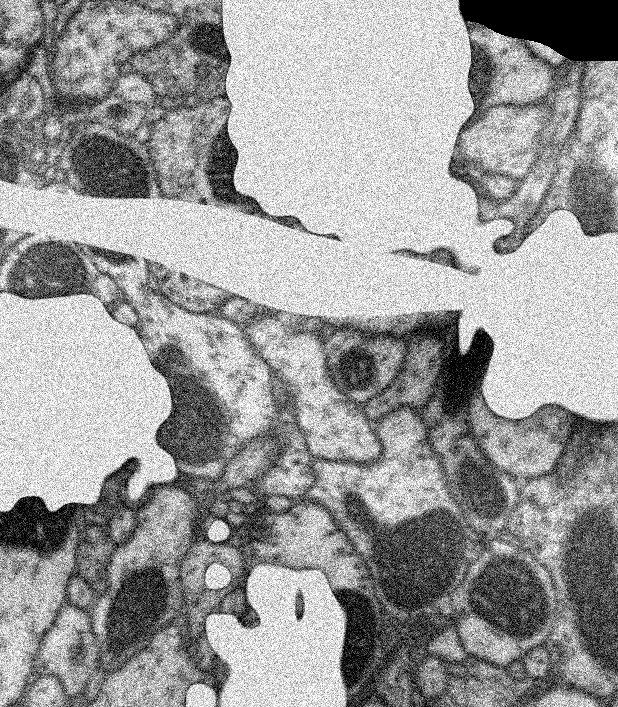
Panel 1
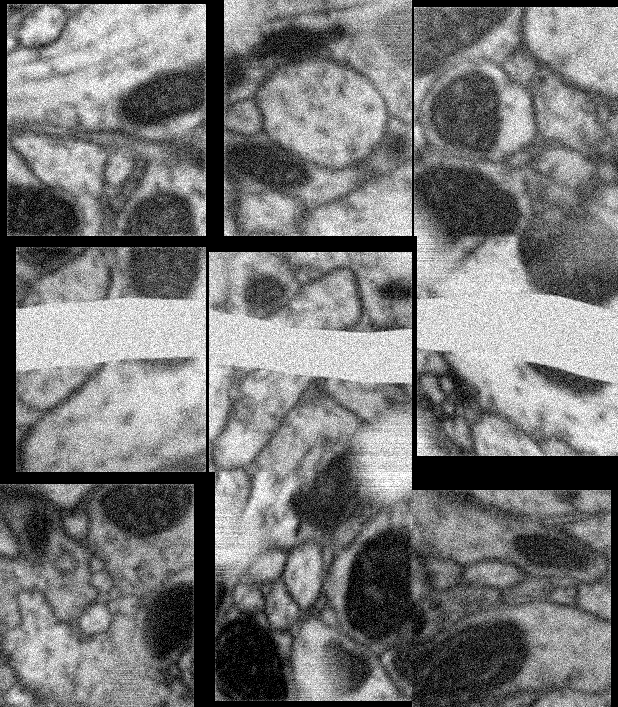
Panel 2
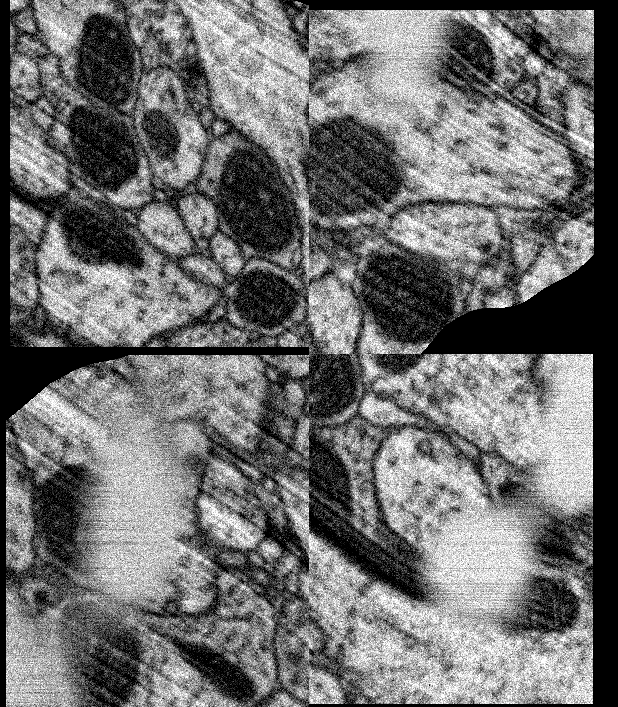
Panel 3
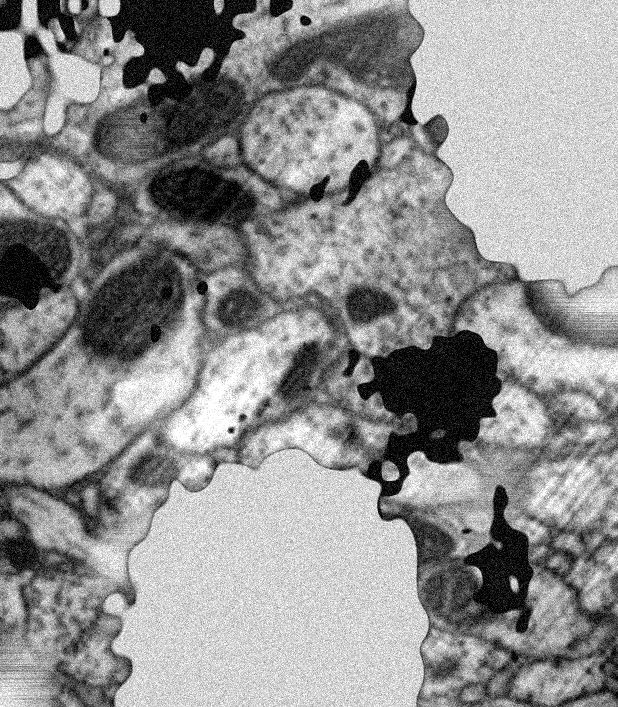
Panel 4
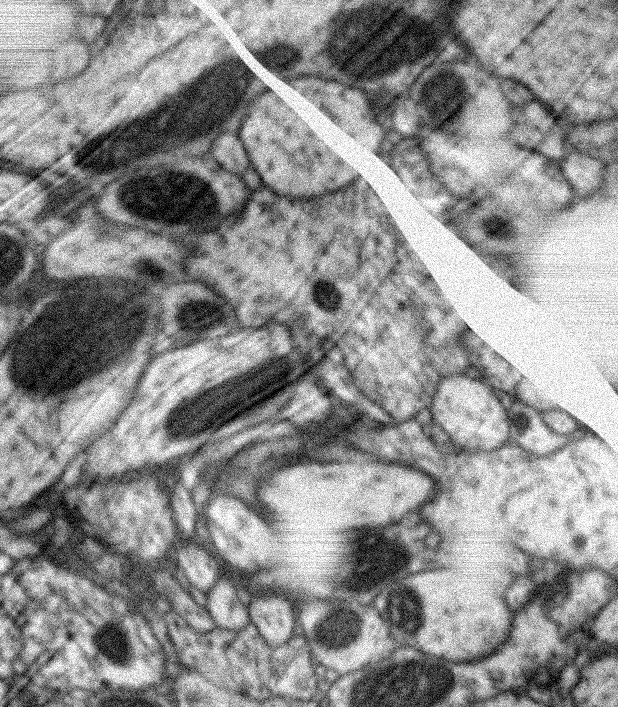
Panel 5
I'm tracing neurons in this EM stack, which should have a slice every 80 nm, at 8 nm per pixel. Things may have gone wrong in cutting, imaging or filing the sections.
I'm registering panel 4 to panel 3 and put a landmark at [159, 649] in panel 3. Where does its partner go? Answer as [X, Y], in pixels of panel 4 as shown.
[438, 275]

